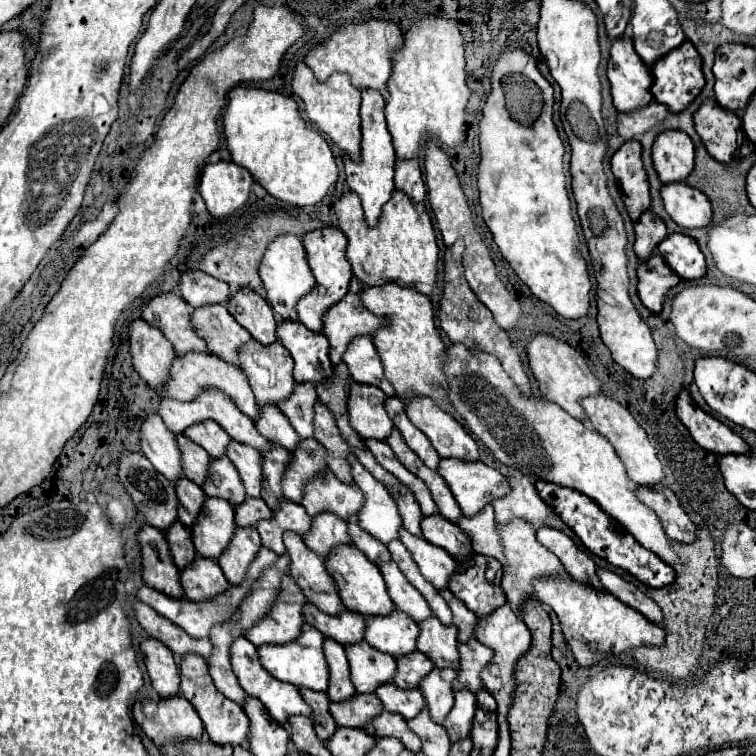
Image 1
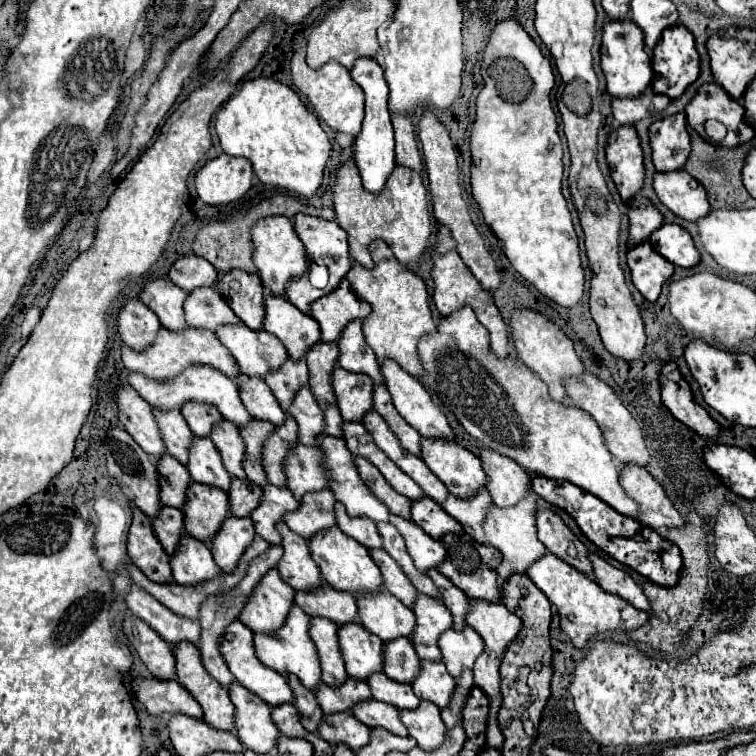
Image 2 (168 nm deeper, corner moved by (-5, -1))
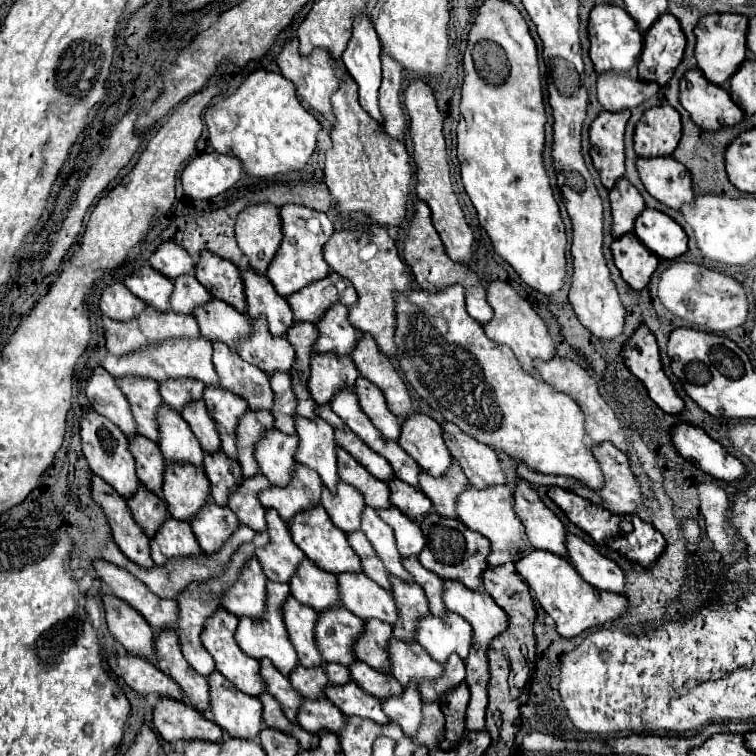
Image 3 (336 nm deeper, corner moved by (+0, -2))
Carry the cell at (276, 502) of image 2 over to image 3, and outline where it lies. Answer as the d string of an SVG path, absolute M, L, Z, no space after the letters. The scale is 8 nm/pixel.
M261 473L253 475L253 477L245 477L243 483L229 495L229 503L227 507L237 515L239 523L251 527L253 531L265 531L265 509L263 505L259 505L257 493L271 487L271 483L267 481L267 477L263 477Z

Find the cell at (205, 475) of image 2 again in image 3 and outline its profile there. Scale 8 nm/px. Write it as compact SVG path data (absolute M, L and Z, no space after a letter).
M163 403L157 409L157 423L159 423L157 445L167 461L185 461L197 467L203 465L203 449L197 437L191 433L189 425L177 411Z

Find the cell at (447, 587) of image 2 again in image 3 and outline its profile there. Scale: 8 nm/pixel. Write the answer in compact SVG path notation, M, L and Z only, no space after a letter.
M403 557L401 563L403 563L403 567L413 575L413 579L423 587L423 591L425 591L425 595L427 595L429 611L431 611L433 615L437 615L437 617L445 617L445 611L447 611L447 609L445 609L443 599L441 599L441 595L443 595L443 581L441 581L435 573L427 571L427 569L417 561L417 557Z

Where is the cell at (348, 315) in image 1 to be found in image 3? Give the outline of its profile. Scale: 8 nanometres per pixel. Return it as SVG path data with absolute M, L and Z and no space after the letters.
M335 271L287 297L293 317L297 321L311 321L311 323L317 323L319 317L325 313L325 309L337 301L343 305L351 305L357 301L357 293L353 285L347 283L347 279L343 279Z

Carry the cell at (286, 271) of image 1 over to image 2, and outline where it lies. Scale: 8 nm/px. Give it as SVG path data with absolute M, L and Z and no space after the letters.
M270 216L268 220L256 222L252 228L254 238L254 264L258 268L260 280L266 292L274 296L286 296L286 284L294 278L300 278L308 272L310 264L306 258L306 248L294 232L294 224L284 216Z

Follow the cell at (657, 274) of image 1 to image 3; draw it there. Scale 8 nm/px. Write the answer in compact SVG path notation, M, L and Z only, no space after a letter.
M625 233L619 239L613 239L611 243L611 251L613 251L613 261L617 265L617 269L621 271L621 277L633 287L633 289L643 289L653 271L657 269L657 255L651 253L641 241L639 237L635 237L635 233Z

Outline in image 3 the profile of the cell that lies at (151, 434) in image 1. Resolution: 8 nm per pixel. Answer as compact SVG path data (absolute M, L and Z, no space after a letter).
M103 367L93 369L91 377L87 379L85 395L91 403L91 407L97 413L101 413L103 417L107 417L109 421L113 421L127 437L137 433L137 425L131 417L131 409L127 405L127 399L123 397L119 387L115 385L115 379Z

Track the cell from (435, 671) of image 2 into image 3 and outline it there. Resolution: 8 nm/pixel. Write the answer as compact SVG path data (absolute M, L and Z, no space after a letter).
M391 639L389 643L391 675L405 687L409 681L435 681L443 673L443 665L437 663L417 641Z

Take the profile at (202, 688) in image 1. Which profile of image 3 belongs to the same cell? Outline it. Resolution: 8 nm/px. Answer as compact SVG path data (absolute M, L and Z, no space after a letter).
M163 629L159 635L155 635L155 655L159 669L177 681L181 687L185 699L191 701L191 705L197 711L209 709L209 685L203 675L199 675L183 657L177 645L177 633L173 629Z

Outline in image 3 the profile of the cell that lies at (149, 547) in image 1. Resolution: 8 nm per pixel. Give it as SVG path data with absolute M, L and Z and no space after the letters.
M91 473L91 497L103 509L117 547L141 567L145 569L153 567L155 563L151 561L149 553L149 537L131 517L127 501L123 501L123 497L119 497L119 493L115 493L115 489L109 483L105 483L93 473Z

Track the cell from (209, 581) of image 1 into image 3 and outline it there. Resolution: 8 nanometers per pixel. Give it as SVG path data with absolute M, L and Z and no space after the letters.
M173 517L165 519L165 523L157 529L157 533L149 539L151 541L151 559L155 565L165 565L173 557L185 555L199 555L199 543L191 531L187 521L177 521Z

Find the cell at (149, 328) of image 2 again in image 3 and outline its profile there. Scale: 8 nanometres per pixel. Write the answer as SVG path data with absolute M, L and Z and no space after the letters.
M115 283L103 289L99 299L99 309L117 321L129 321L135 319L143 311L145 303L139 301L123 283Z

